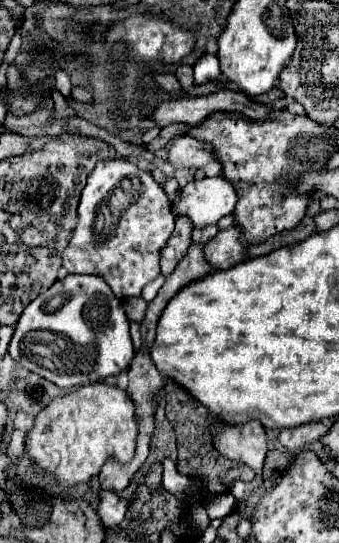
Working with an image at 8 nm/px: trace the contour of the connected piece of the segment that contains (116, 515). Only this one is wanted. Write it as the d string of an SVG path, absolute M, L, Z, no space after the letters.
M103 491L101 493L101 501L99 501L99 509L97 515L103 521L103 525L115 525L121 523L127 511L127 501L123 497L119 497L113 491Z

